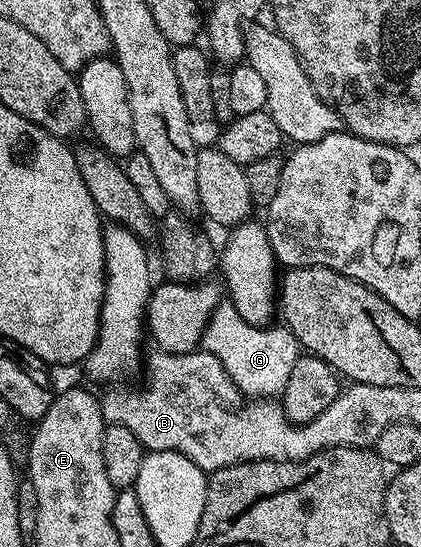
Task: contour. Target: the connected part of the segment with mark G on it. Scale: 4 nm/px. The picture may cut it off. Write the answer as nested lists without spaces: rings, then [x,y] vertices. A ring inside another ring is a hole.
[[[222,301],[216,305],[204,329],[202,350],[221,361],[244,396],[249,397],[253,391],[267,391],[271,397],[282,396],[289,381],[289,373],[293,373],[293,365],[300,357],[301,348],[295,334],[287,330],[286,326],[273,326],[254,327],[237,313],[230,301]]]

